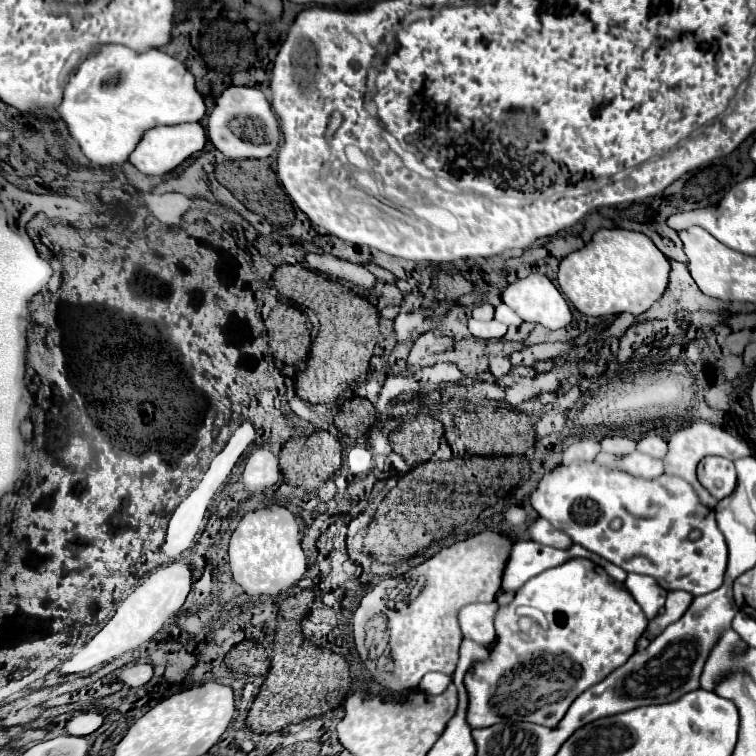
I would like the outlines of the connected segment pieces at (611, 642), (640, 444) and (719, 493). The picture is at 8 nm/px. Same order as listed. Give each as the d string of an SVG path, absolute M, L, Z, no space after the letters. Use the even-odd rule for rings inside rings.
M571 559L535 575L515 593L509 605L497 611L497 643L489 661L475 663L465 675L469 725L489 727L505 721L529 721L555 727L577 695L633 655L645 627L647 619L633 595L591 559ZM517 607L541 611L545 623L519 617Z
M647 435L647 437L643 437L643 439L637 441L637 451L661 459L667 453L667 443L659 435Z
M705 457L699 461L697 479L715 499L723 499L735 489L737 473L733 461L725 457Z

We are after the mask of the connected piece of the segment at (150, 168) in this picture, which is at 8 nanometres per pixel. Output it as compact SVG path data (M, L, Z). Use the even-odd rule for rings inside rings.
M201 123L153 127L143 133L143 139L139 139L135 151L129 155L129 163L135 165L145 175L165 175L165 173L173 171L177 165L181 165L183 159L201 151L205 141L207 141L207 135L205 135L205 129L201 127Z

